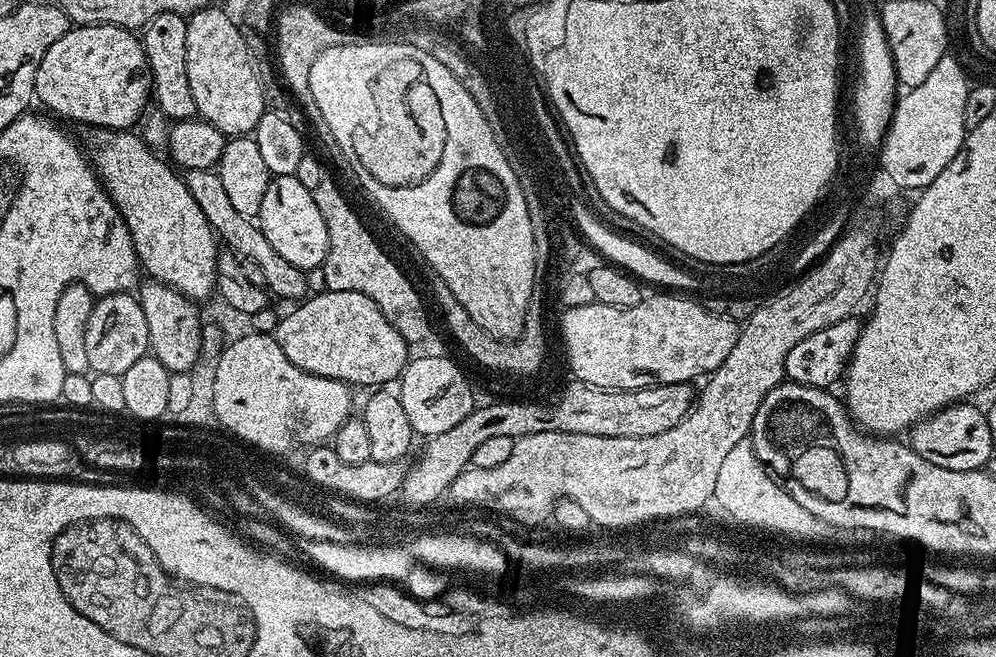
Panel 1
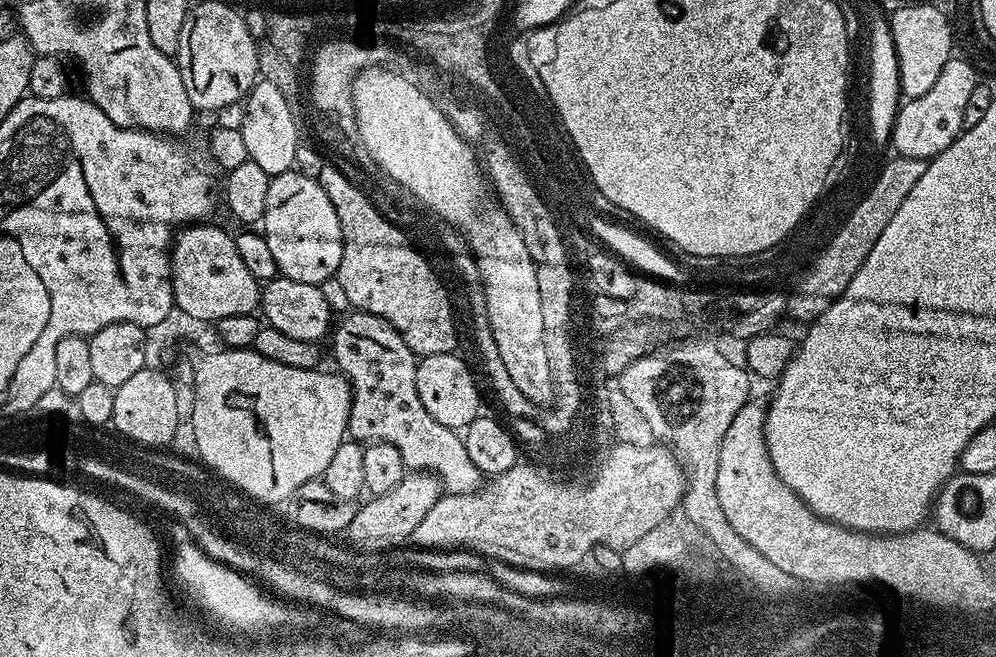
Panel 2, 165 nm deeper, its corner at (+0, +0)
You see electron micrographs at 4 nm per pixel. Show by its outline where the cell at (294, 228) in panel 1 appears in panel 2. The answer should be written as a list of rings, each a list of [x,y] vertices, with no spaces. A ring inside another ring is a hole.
[[[295,170],[271,177],[266,190],[262,231],[274,254],[279,275],[294,282],[321,286],[327,285],[327,280],[331,281],[335,277],[338,262],[342,262],[342,226],[338,226],[338,214],[334,214],[334,205],[330,202],[330,198],[326,198],[326,190],[322,190],[317,177],[307,176]]]

